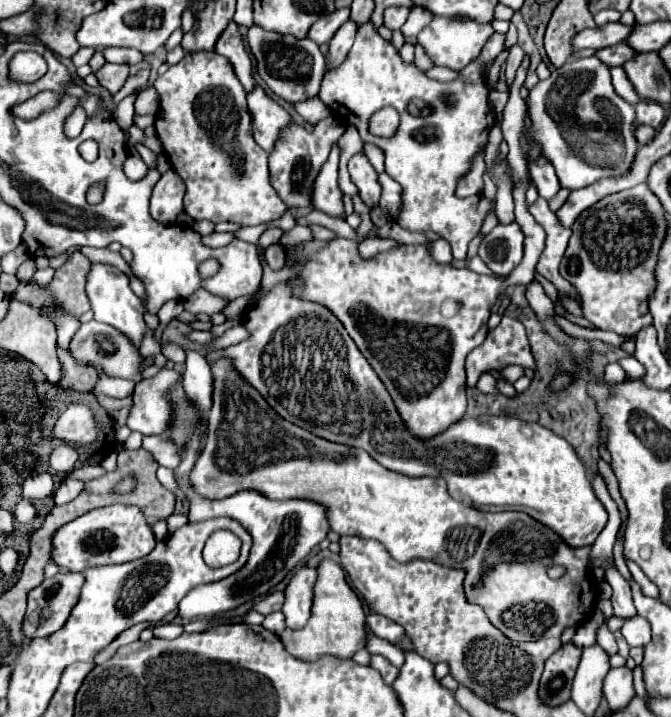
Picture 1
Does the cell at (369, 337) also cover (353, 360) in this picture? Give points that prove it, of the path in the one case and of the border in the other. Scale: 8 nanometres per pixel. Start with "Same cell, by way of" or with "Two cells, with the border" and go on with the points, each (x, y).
Two cells, with the border (325, 306), (346, 327), (347, 333), (350, 334), (356, 346), (364, 355), (364, 358), (368, 360), (370, 366), (378, 374), (393, 398)

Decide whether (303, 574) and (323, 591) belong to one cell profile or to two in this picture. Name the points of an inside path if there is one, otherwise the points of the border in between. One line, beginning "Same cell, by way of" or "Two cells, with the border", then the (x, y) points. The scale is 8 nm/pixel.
Two cells, with the border (286, 628), (301, 630), (310, 620), (314, 603), (314, 586), (318, 579), (316, 566)

